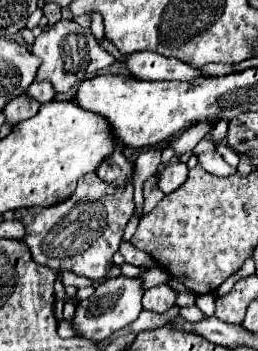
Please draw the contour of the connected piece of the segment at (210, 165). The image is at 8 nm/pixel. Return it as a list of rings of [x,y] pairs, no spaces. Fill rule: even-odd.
[[[216,151],[200,153],[200,155],[196,155],[196,157],[198,157],[200,165],[202,165],[208,173],[212,173],[212,175],[216,175],[216,177],[226,177],[226,175],[236,173],[236,167],[228,165],[228,163],[222,159],[222,155],[216,153]]]

